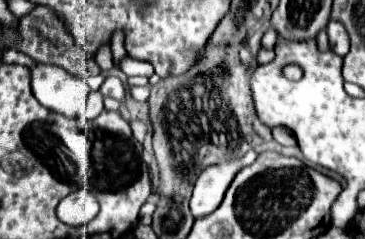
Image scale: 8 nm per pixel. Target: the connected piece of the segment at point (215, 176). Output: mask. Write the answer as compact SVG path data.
M250 150L242 160L236 162L226 162L226 164L216 164L206 168L192 192L192 200L190 200L190 210L194 214L194 218L202 218L212 214L218 204L224 198L226 188L230 186L232 178L236 176L236 172L248 164L252 164L258 158L258 154L254 150Z

